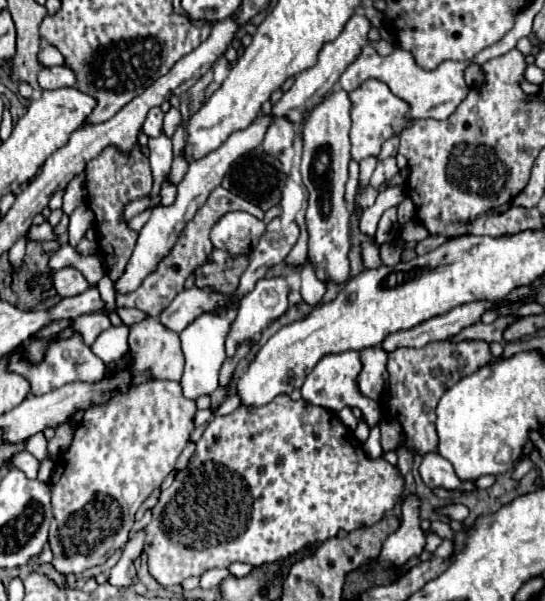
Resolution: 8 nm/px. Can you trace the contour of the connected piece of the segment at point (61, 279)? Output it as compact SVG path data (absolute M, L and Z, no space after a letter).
M65 267L53 273L53 287L61 297L75 297L81 295L89 287L89 283L81 271L77 271L75 267Z

